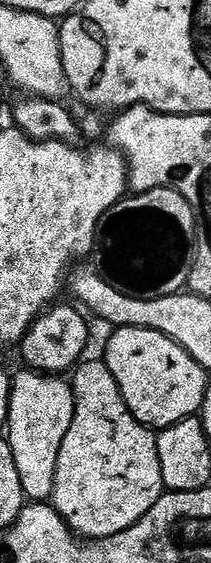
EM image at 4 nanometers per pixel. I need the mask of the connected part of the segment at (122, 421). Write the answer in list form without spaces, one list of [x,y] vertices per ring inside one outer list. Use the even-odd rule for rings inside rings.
[[[99,358],[90,359],[81,362],[70,379],[76,402],[74,421],[70,421],[70,436],[74,437],[74,443],[76,439],[76,451],[67,446],[59,451],[50,502],[77,535],[105,539],[114,533],[122,533],[122,529],[130,529],[130,525],[142,518],[150,503],[144,475],[152,475],[153,480],[159,481],[162,464],[158,462],[158,445],[153,428],[142,426],[130,413],[108,364]]]

